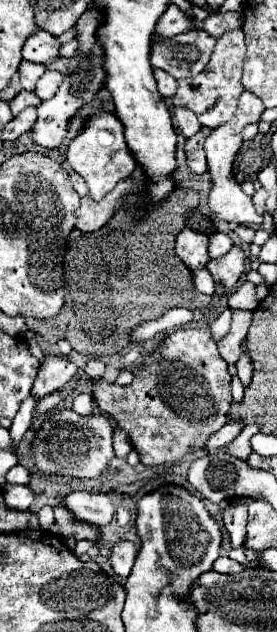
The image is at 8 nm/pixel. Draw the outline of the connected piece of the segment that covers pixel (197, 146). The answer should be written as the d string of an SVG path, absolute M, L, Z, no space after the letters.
M202 129L198 131L194 137L186 139L186 145L184 145L184 151L186 151L186 159L188 159L188 166L196 174L202 174L207 171L207 161L204 151L204 139L206 135L210 133L210 129Z

